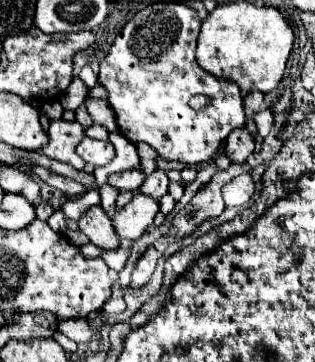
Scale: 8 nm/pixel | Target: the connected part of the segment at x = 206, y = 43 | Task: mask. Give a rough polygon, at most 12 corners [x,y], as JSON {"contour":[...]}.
{"contour":[[218,5],[196,61],[244,93],[278,87],[294,33],[274,7]]}

